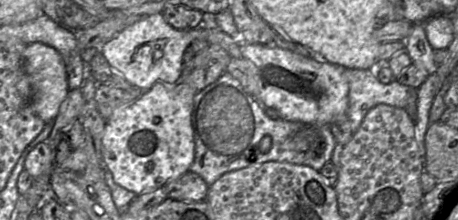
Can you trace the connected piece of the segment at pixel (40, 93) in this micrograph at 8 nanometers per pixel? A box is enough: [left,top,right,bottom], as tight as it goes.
[23,42,70,123]

